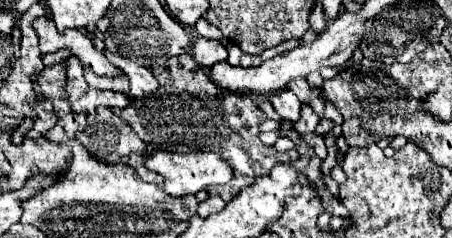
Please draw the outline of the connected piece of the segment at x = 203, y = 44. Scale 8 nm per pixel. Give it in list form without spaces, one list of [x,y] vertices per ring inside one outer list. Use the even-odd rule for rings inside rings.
[[[197,35],[197,37],[193,37],[191,55],[201,67],[209,69],[209,65],[221,63],[221,61],[227,59],[227,49],[219,41],[211,41],[211,39],[205,39],[205,37]]]

